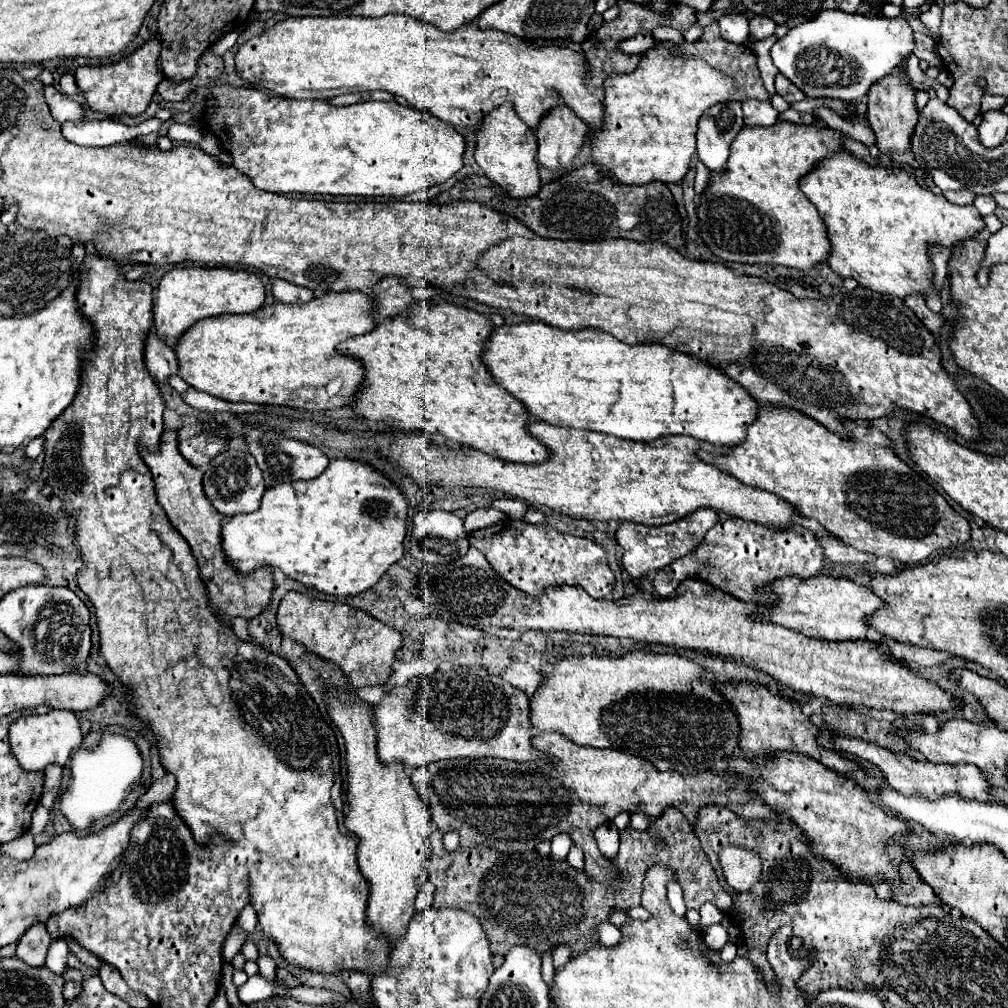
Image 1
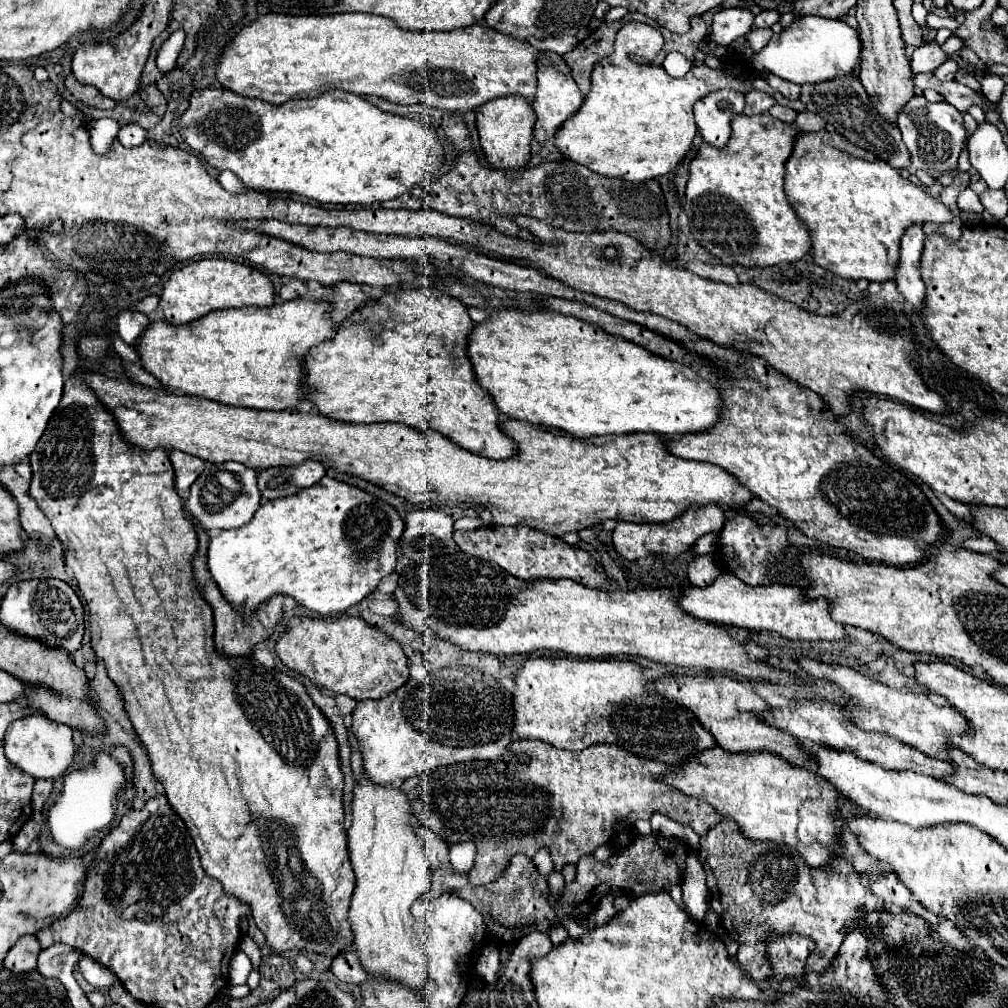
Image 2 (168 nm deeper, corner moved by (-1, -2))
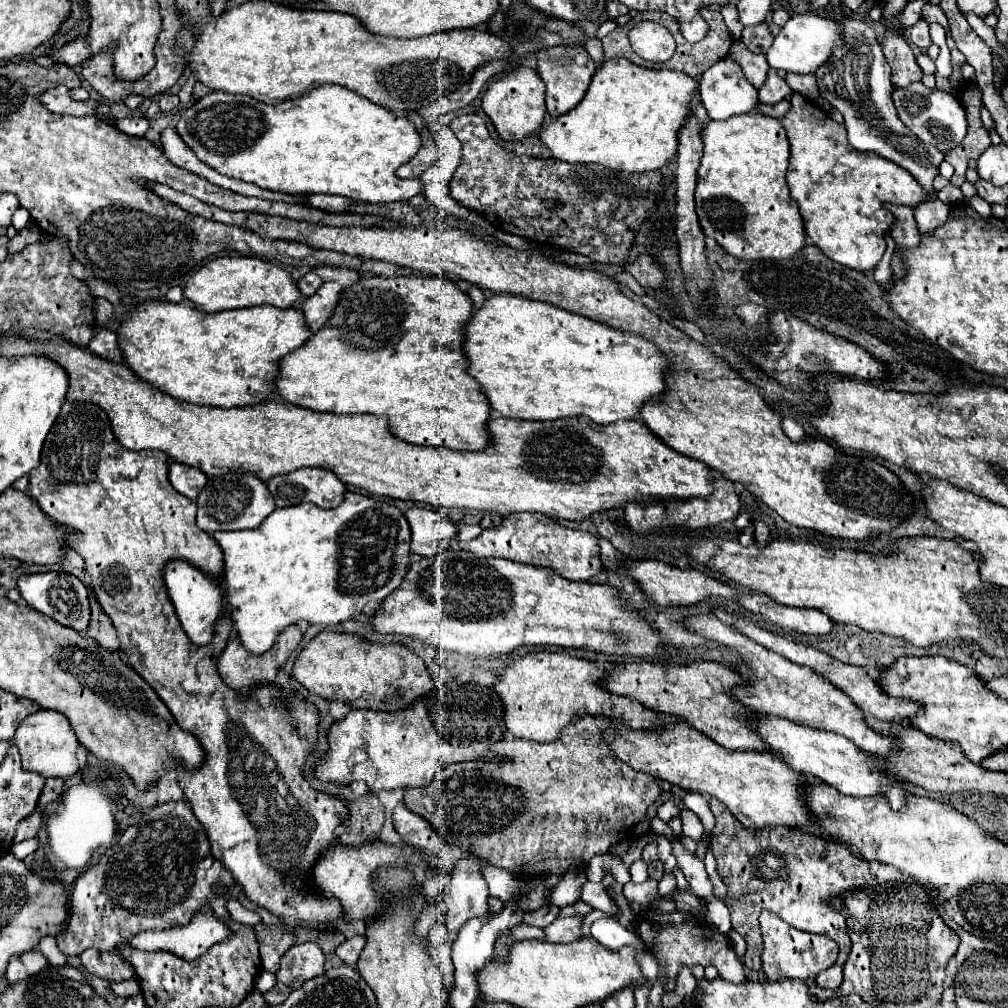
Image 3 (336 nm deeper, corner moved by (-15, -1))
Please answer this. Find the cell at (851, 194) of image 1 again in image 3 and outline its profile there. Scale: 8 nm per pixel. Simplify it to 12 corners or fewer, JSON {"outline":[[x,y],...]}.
{"outline":[[801,94],[787,184],[827,258],[875,270],[929,194]]}

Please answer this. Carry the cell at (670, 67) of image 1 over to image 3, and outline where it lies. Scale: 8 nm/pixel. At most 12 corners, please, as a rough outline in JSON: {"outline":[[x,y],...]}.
{"outline":[[607,60],[545,118],[553,158],[651,172],[673,162],[699,82]]}

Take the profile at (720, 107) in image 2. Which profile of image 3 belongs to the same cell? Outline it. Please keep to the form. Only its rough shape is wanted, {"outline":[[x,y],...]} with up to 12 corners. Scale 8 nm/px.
{"outline":[[729,56],[701,76],[711,120],[747,114],[757,88]]}

